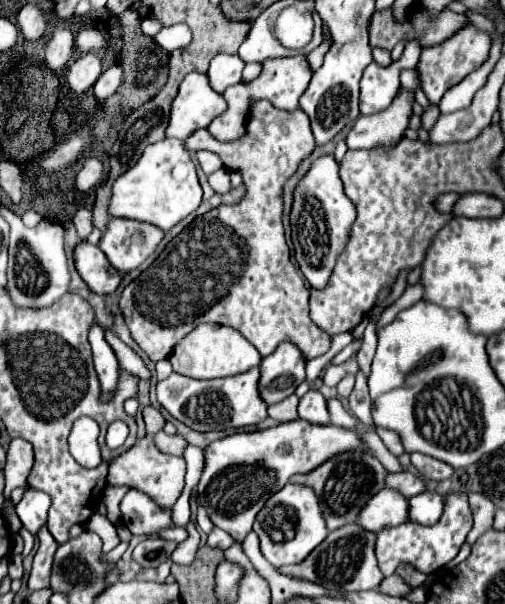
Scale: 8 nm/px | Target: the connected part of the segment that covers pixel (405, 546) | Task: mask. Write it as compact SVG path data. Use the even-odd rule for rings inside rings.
M451 492L443 496L445 508L437 524L433 526L421 526L421 524L411 524L405 522L395 528L385 528L383 532L377 532L377 542L375 542L375 556L379 570L383 576L391 576L399 564L413 564L417 570L431 574L439 568L443 568L451 558L457 556L461 544L465 542L467 532L473 526L469 502L467 502L467 492Z

